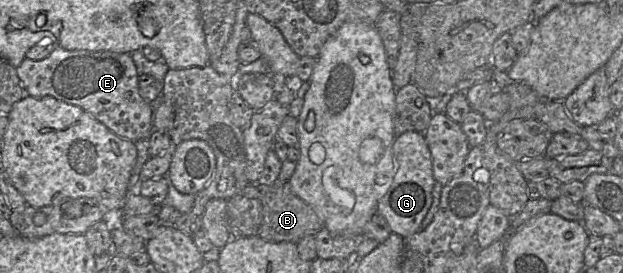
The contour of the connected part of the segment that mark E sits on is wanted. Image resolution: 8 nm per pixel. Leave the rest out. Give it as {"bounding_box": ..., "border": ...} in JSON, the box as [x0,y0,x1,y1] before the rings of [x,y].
{"bounding_box":[16,45,154,142],"border":[[[56,45],[52,53],[42,60],[35,61],[25,57],[21,64],[16,67],[16,70],[25,95],[35,98],[51,96],[65,103],[78,106],[121,138],[137,142],[142,139],[149,139],[154,130],[154,107],[139,94],[139,74],[130,53],[66,50]]]}

